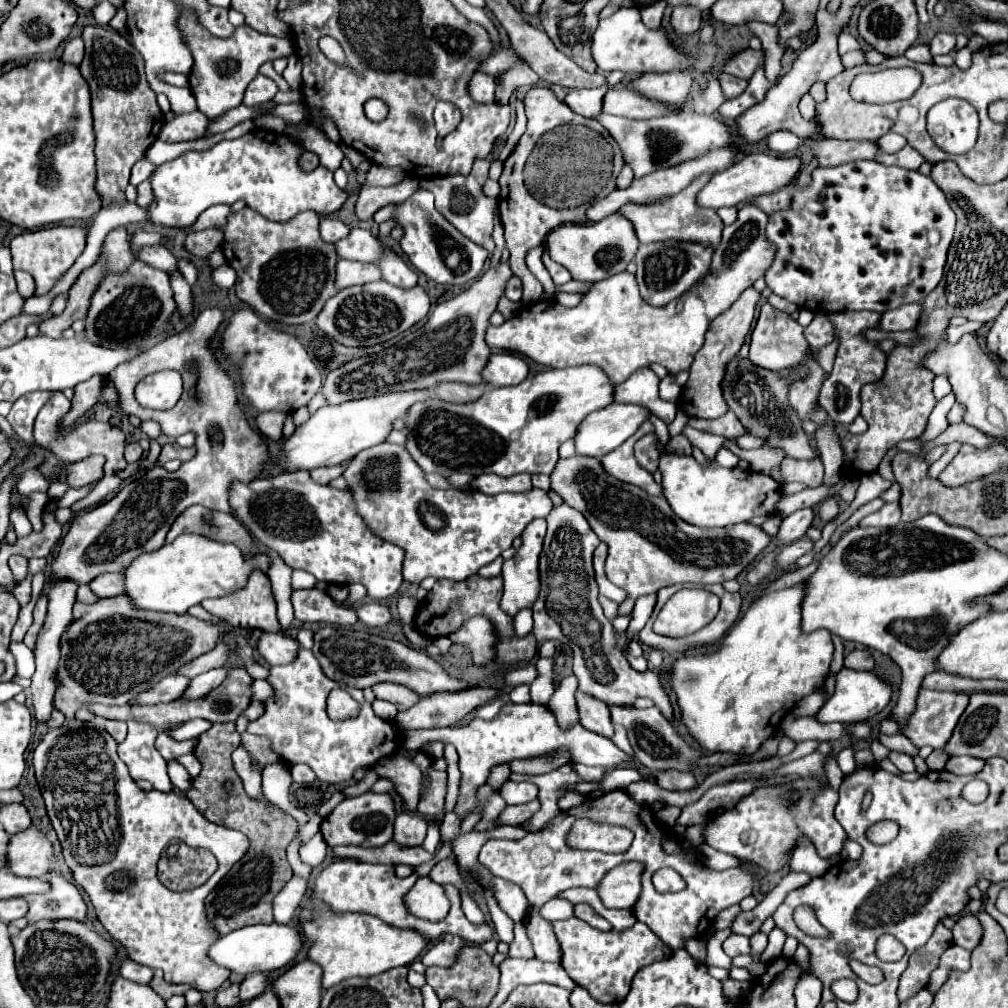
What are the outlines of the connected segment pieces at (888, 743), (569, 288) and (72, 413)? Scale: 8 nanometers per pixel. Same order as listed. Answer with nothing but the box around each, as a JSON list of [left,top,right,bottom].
[[877,733,919,757],[555,281,591,295],[61,377,103,429]]

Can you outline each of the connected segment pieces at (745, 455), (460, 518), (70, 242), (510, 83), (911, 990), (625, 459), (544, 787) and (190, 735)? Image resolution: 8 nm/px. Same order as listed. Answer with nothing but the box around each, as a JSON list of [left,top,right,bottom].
[[727,441,785,477],[343,441,553,585],[9,225,87,297],[495,61,539,104],[897,923,951,1001],[601,420,663,497],[511,763,607,817],[169,719,211,739]]

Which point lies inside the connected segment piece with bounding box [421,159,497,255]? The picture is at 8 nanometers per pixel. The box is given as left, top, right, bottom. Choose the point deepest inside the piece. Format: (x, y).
(460, 199)

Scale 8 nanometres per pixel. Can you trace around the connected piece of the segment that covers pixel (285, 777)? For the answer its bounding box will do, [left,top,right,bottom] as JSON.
[263,763,309,825]

